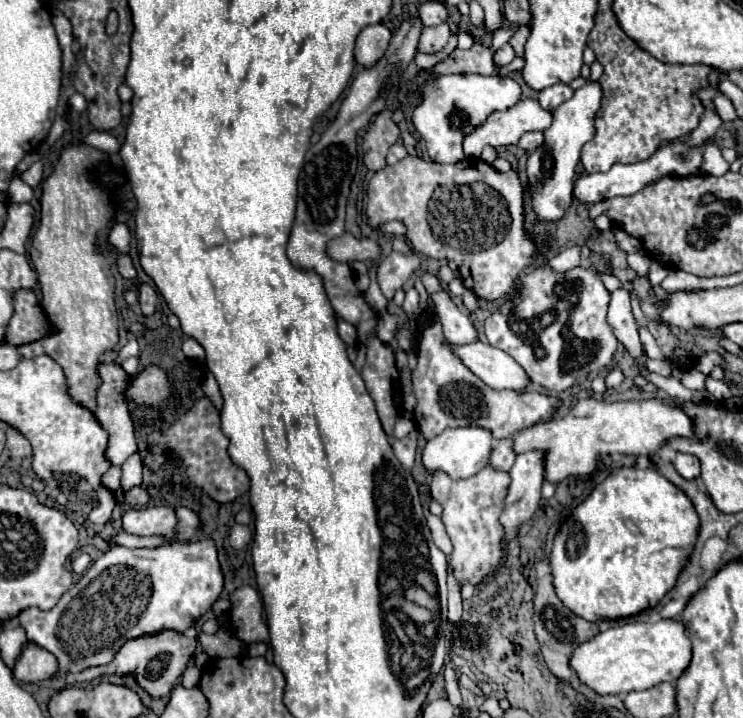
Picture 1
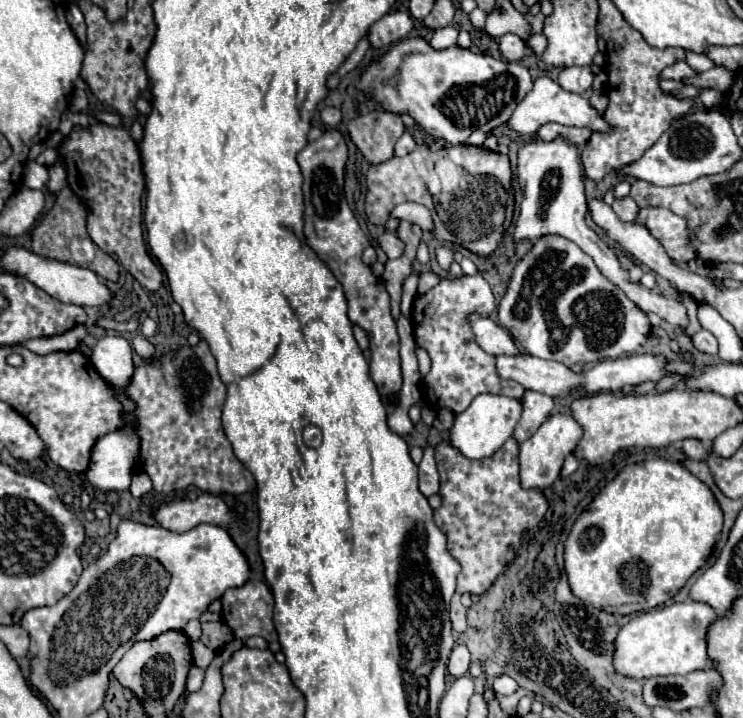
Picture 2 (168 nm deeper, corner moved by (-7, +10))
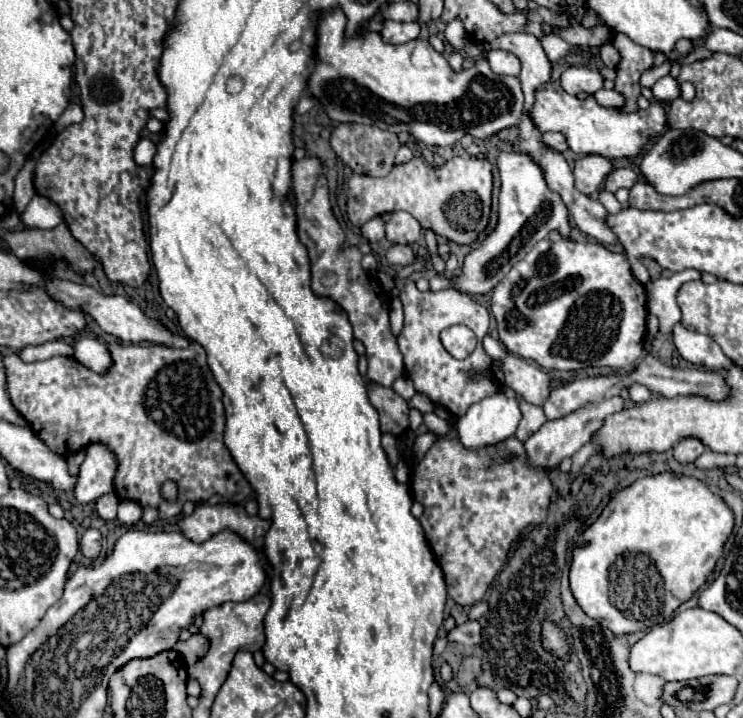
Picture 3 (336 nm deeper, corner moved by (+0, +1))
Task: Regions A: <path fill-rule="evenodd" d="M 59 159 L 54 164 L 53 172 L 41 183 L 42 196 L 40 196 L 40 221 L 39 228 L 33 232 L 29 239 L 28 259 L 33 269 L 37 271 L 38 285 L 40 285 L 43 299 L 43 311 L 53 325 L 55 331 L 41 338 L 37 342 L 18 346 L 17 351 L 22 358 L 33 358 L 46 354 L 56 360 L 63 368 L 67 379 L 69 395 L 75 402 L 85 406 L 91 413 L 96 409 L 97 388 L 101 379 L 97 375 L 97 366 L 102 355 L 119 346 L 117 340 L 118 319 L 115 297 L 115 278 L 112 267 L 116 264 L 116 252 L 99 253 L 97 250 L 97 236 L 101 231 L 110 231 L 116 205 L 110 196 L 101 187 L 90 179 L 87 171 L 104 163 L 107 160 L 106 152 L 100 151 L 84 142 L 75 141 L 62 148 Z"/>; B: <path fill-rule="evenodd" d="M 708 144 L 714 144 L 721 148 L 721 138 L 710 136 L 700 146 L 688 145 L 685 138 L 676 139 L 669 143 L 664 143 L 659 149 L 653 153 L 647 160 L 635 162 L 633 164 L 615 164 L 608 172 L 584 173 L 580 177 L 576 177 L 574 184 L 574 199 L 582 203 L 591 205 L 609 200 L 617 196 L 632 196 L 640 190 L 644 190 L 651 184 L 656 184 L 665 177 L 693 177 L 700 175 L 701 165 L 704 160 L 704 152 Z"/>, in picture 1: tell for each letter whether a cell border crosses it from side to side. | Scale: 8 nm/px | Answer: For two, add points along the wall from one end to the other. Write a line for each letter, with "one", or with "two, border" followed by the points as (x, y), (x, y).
A: one
B: one

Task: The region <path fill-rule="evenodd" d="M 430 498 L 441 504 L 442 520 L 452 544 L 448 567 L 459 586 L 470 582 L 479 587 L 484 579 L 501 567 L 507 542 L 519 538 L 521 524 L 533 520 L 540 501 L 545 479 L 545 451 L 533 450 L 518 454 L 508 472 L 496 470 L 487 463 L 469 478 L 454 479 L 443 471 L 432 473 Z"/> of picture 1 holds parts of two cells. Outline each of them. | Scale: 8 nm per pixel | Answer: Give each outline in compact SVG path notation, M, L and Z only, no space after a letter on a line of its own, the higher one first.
M533 450L529 452L523 452L518 454L513 467L508 470L510 474L510 485L508 485L508 491L504 500L504 509L502 511L500 522L502 528L505 529L505 541L510 542L519 538L522 530L521 524L525 520L533 520L534 515L538 507L540 507L540 501L542 501L542 485L546 481L545 479L545 451Z
M487 463L485 468L469 478L454 479L443 471L434 472L432 476L430 498L441 504L440 520L452 544L448 567L452 569L453 577L460 587L465 582L479 587L484 579L497 572L504 562L507 542L500 517L510 485L510 474L496 470Z

